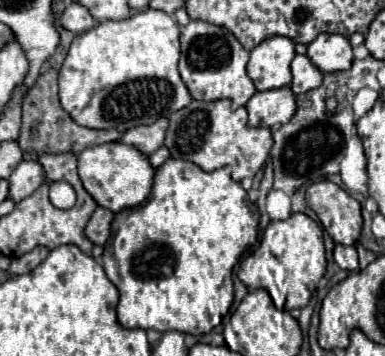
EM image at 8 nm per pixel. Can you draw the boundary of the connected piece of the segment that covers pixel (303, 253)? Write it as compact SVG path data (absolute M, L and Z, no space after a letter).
M292 214L288 220L270 222L264 230L260 246L242 260L238 278L248 288L264 288L278 310L304 308L316 290L318 280L326 272L326 250L322 228L306 214Z

